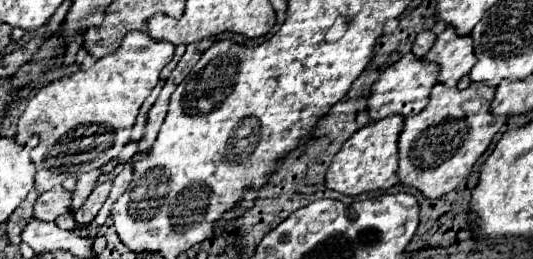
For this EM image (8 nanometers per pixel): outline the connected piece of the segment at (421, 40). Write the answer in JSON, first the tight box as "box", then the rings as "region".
{"box":[412,30,436,58],"region":[[[426,30],[426,32],[420,32],[418,36],[416,36],[416,40],[414,40],[414,46],[412,46],[412,54],[416,56],[416,58],[422,58],[430,48],[432,48],[432,44],[434,44],[434,40],[436,40],[436,34],[432,32],[432,30]]]}

